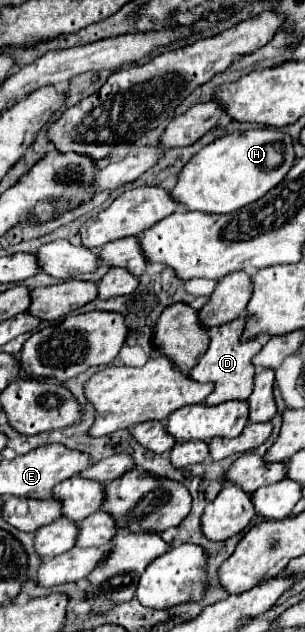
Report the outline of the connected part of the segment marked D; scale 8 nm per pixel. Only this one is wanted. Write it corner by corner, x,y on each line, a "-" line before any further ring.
247,316
237,318
235,322
229,322
225,326
219,326
211,332
211,342
207,352
201,356
199,364
195,368
189,370
189,378
195,382
213,382
213,392
205,398
205,404
221,404
221,402
229,402
229,400
247,400
251,394
251,386
253,386
253,376
255,376
255,368
251,366
251,358
261,350
263,340
255,338
249,342
239,342
243,328
245,328
245,320

